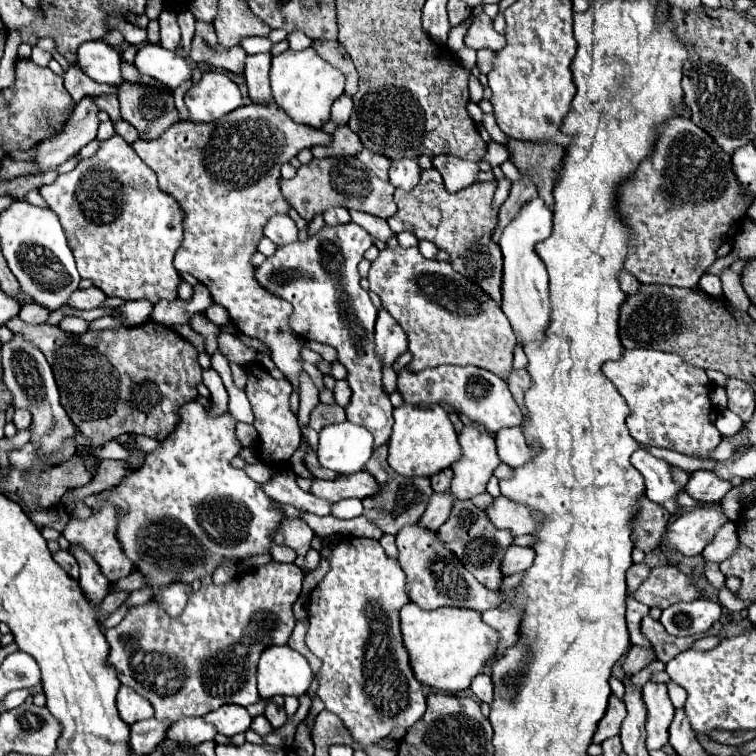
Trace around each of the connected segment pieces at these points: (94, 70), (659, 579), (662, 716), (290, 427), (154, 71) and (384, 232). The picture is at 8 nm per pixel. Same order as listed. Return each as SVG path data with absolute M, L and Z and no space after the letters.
M104 41L82 43L82 47L78 49L78 67L96 83L118 87L124 81L120 63L122 59L118 51Z
M666 565L666 567L654 567L650 577L638 587L634 597L648 607L666 609L668 605L678 601L702 599L702 591L694 583L694 579L686 577L676 567Z
M648 681L642 687L642 701L646 705L646 747L662 749L668 743L668 725L674 717L674 707L668 699L668 690L664 683Z
M252 363L248 365L248 383L246 383L246 395L250 399L252 411L254 411L254 427L260 437L260 459L270 465L284 465L290 461L292 453L302 441L302 431L298 427L296 415L290 411L290 393L292 385L286 379L274 379L262 365Z
M144 45L138 49L134 65L140 73L154 77L170 89L180 87L188 79L192 79L192 63L180 53L168 51L162 45Z
M350 211L352 215L352 221L356 225L360 225L362 229L366 229L374 239L380 239L380 241L388 241L394 233L392 229L388 227L388 223L376 215L368 215L364 211Z

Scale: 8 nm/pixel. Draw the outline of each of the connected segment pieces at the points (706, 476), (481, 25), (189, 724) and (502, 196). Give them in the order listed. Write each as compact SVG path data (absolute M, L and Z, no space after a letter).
M696 471L690 475L690 481L686 485L686 493L696 499L698 503L708 501L720 501L732 485L720 477L716 477L712 471Z
M478 11L474 23L468 27L464 43L472 49L502 49L506 47L506 37L494 31L492 19L484 11Z
M182 717L168 731L168 737L174 741L188 741L192 745L200 745L204 741L214 741L218 731L210 727L202 717Z
M506 177L498 181L498 189L496 189L496 197L494 197L494 205L496 205L496 207L500 207L500 205L506 201L506 197L508 197L508 193L510 193L510 185L512 185L512 181L506 179Z

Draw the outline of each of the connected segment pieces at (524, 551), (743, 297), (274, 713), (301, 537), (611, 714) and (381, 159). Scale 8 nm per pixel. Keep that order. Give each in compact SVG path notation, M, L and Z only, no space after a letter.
M510 545L502 559L502 575L508 577L514 573L522 573L532 565L532 561L534 561L534 551L530 547Z
M726 267L726 269L720 273L720 279L722 279L724 297L728 299L728 303L734 305L734 307L740 309L740 311L746 311L748 305L750 305L750 299L748 299L748 295L746 295L744 289L742 289L742 279L740 279L740 275L734 273L730 267Z
M266 701L266 719L272 723L274 729L282 727L286 721L288 721L288 715L284 711L284 707L276 707L272 701Z
M286 517L286 523L282 523L282 527L278 527L278 531L274 533L274 543L292 547L298 553L296 565L302 565L304 555L310 549L312 537L314 537L314 531L308 527L308 523L304 519L300 519L300 517L288 519Z
M614 695L610 697L608 701L608 709L604 713L604 719L598 723L598 731L594 735L594 743L602 743L614 735L620 735L620 727L622 727L622 721L626 717L626 707L620 699L616 699Z
M362 149L358 155L356 155L366 167L370 167L380 179L388 179L388 167L390 167L390 159L386 159L384 155L378 155L370 149Z

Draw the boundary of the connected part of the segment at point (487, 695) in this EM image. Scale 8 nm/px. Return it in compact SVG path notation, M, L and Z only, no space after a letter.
M478 675L474 681L472 681L472 685L470 685L470 689L474 691L474 695L480 699L480 701L484 701L484 703L492 703L492 679L490 679L490 675Z

